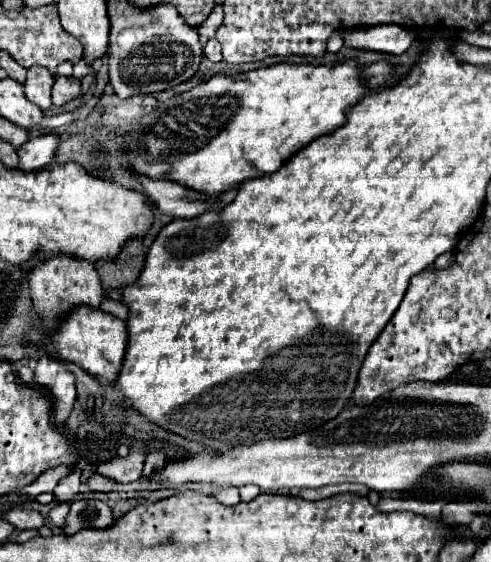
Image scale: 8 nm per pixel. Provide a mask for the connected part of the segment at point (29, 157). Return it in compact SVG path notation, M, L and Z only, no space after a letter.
M44 133L38 137L28 139L20 149L18 149L18 169L22 171L36 171L52 163L56 149L60 145L60 135L58 133Z

